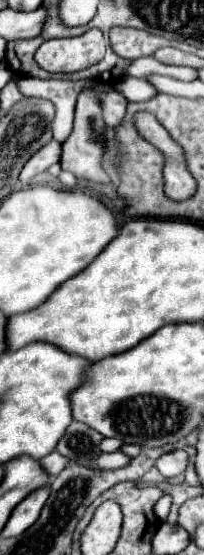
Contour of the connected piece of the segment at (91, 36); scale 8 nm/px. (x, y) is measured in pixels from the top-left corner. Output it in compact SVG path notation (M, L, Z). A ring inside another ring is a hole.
M91 29L81 37L49 39L35 53L35 61L51 73L81 71L99 63L101 59L103 35L97 29Z

